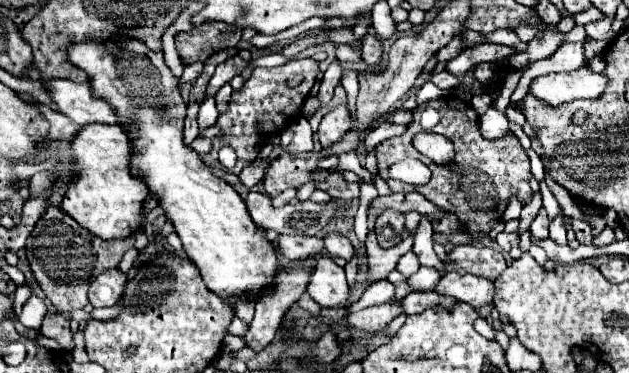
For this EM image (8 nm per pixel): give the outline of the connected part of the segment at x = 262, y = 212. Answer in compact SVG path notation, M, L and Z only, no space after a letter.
M250 190L244 198L246 208L260 230L276 230L278 234L304 234L316 236L334 216L336 204L316 204L312 200L286 204L282 208L274 208L270 198L264 192Z

